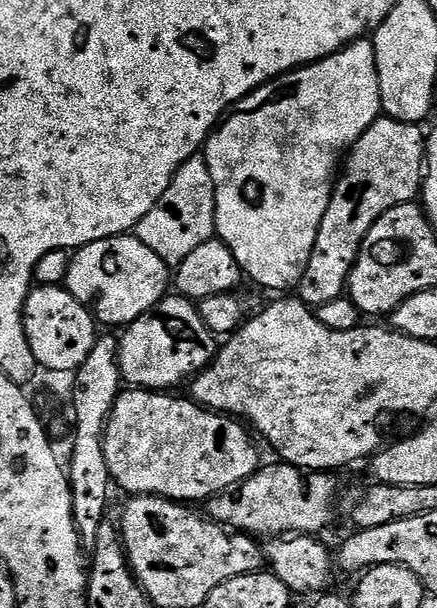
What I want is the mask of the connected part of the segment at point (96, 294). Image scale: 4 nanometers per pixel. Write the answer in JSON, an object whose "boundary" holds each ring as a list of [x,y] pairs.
{"boundary":[[[134,234],[111,236],[71,253],[63,287],[101,325],[127,326],[164,299],[170,288],[170,268]]]}

